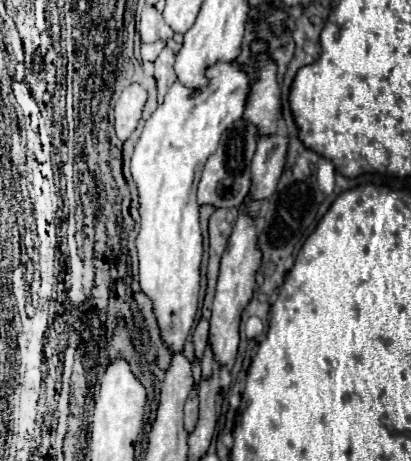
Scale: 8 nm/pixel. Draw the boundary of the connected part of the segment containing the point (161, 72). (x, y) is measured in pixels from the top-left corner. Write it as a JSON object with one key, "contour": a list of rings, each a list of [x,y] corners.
{"contour":[[[164,48],[154,62],[154,78],[158,82],[158,102],[164,100],[164,94],[178,78],[174,72],[174,60],[176,60],[176,52],[172,48]]]}

